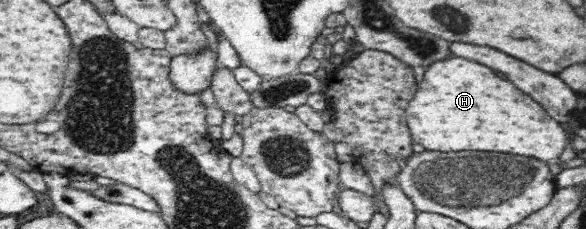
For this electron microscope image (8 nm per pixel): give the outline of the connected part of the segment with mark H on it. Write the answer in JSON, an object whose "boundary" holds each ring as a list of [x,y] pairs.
{"boundary":[[[450,57],[437,61],[427,69],[419,89],[406,109],[406,122],[412,143],[419,143],[427,151],[461,153],[462,151],[497,151],[503,154],[527,156],[539,162],[557,161],[568,145],[564,125],[555,121],[539,103],[521,93],[513,83],[497,77],[489,67],[467,59]]]}

